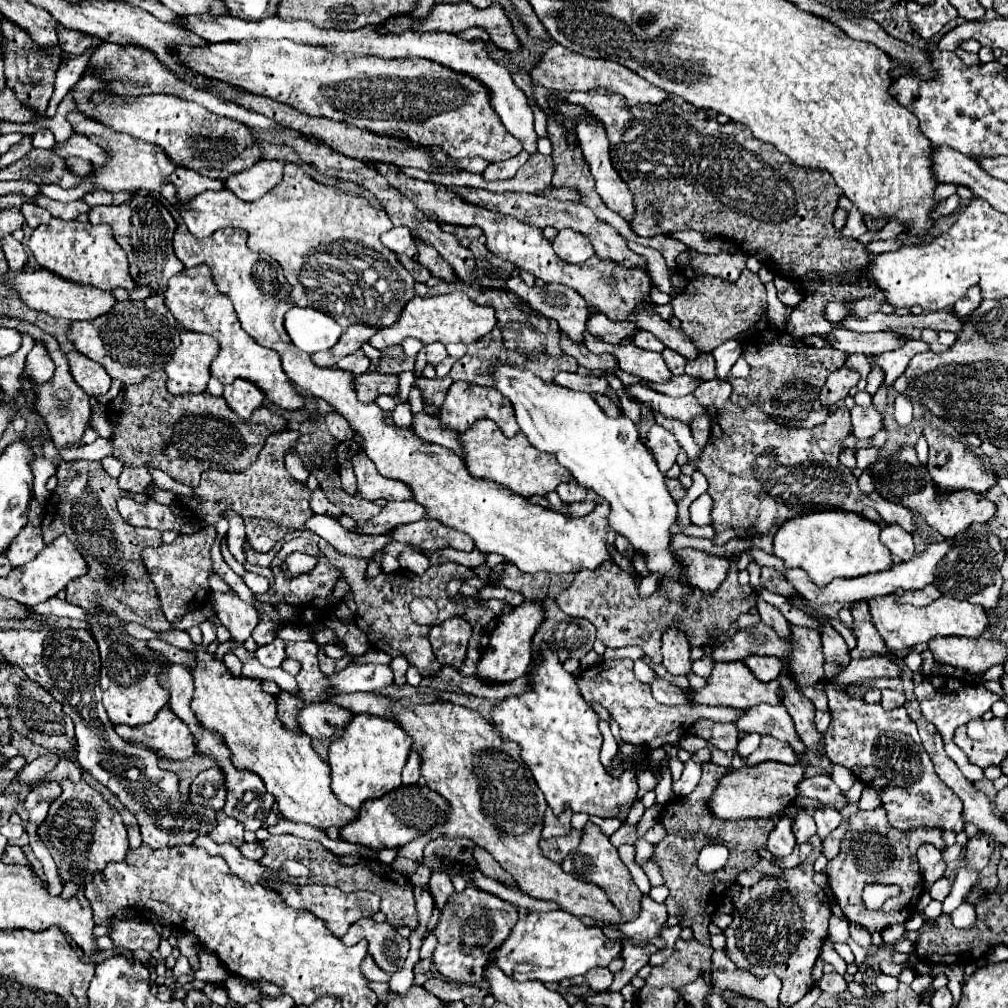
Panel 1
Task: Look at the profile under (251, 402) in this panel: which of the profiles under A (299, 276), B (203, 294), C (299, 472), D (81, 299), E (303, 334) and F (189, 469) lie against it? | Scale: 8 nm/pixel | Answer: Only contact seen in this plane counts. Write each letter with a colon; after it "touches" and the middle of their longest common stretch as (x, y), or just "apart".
A: apart
B: touches (250, 382)
C: apart
D: apart
E: apart
F: touches (235, 412)

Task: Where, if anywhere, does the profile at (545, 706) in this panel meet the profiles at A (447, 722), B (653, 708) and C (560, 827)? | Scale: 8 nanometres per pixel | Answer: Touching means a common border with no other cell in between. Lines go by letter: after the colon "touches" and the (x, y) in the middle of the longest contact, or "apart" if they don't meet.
A: touches (522, 760)
B: touches (580, 691)
C: touches (562, 811)

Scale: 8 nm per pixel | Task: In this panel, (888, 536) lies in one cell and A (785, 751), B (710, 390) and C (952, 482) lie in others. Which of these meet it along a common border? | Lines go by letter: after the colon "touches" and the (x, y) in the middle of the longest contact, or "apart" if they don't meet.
A: apart
B: touches (901, 527)
C: apart

